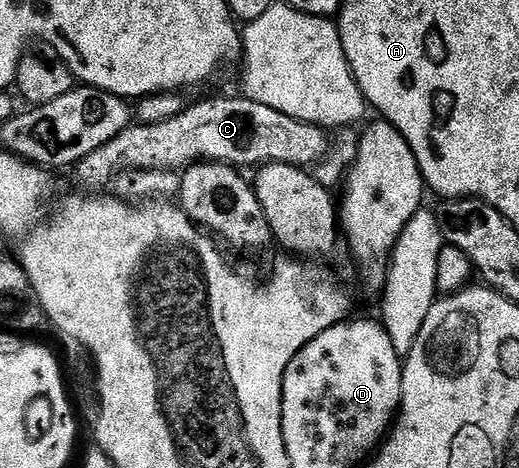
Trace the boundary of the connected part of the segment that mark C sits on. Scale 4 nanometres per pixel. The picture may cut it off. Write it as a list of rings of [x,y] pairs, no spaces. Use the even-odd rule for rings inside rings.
[[[245,98],[202,100],[191,108],[190,105],[183,107],[180,114],[159,124],[138,122],[125,128],[112,142],[88,154],[88,158],[77,165],[76,172],[79,182],[86,187],[83,189],[102,190],[123,170],[185,170],[199,162],[231,166],[291,164],[309,169],[325,158],[330,146],[327,129],[288,118],[288,114],[272,110],[272,106],[260,106],[260,102]]]

